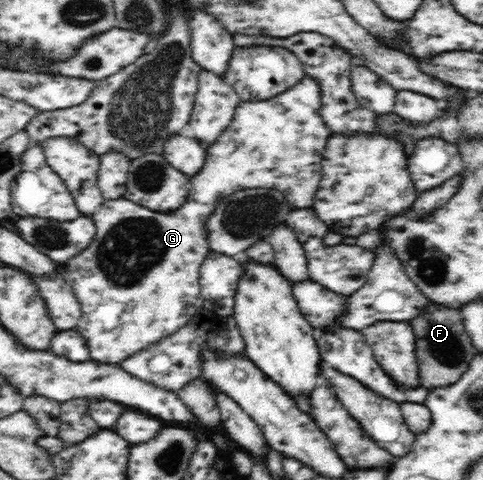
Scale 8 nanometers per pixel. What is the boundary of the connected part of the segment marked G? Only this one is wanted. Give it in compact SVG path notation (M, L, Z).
M310 75L268 100L240 102L230 126L216 142L206 146L206 162L202 170L190 177L188 201L175 212L156 213L124 197L105 200L102 208L90 217L96 226L92 244L66 261L66 272L62 274L81 304L82 317L75 328L86 339L90 360L120 364L132 354L181 329L198 313L202 307L200 269L211 253L205 222L214 214L216 204L222 198L246 188L274 188L284 192L295 210L312 206L312 198L323 176L322 154L331 136L320 108L320 85Z

